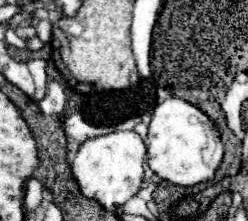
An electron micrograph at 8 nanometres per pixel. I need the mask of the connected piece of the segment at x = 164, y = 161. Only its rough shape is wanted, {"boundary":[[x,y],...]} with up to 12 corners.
{"boundary":[[178,97],[153,109],[148,167],[182,187],[224,155],[214,123]]}

